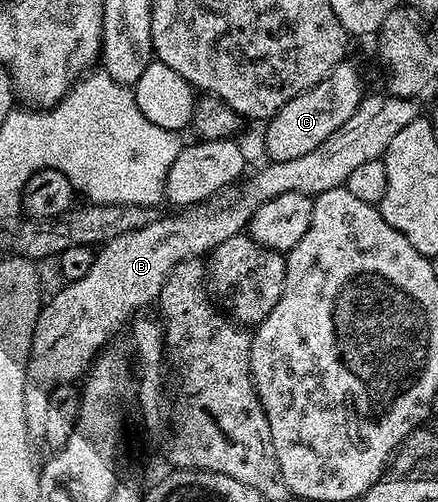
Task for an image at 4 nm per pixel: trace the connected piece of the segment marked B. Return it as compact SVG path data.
M387 93L365 94L364 98L360 100L354 117L350 117L350 121L346 121L346 125L342 125L342 129L338 129L330 137L326 137L326 141L322 141L322 145L318 145L318 149L310 149L310 153L306 153L302 157L294 157L294 161L269 162L268 167L262 168L257 175L250 176L251 174L249 174L231 192L233 195L229 199L221 198L216 201L221 201L221 203L208 201L203 205L193 205L179 213L172 213L176 215L168 215L165 219L153 218L152 222L146 224L142 229L124 233L122 237L114 237L109 243L103 244L96 251L96 260L94 265L90 265L90 273L86 273L86 277L82 277L82 281L64 283L61 291L49 303L47 300L40 308L40 316L34 325L24 388L22 389L22 410L25 412L26 429L29 436L36 441L43 440L46 433L50 393L54 393L54 389L61 387L63 383L75 384L87 376L88 369L96 360L97 355L111 344L108 342L115 337L116 330L135 311L140 311L143 307L150 306L151 303L153 306L159 300L162 285L168 274L174 269L174 265L178 265L178 261L207 256L218 245L222 245L222 241L226 241L226 237L241 234L252 220L255 211L266 201L270 201L274 197L282 197L282 193L302 193L315 197L326 193L326 189L345 186L350 173L354 173L354 169L359 169L366 161L381 158L390 145L391 139L403 127L410 125L410 121L418 118L416 105L418 105L416 99L403 99Z

